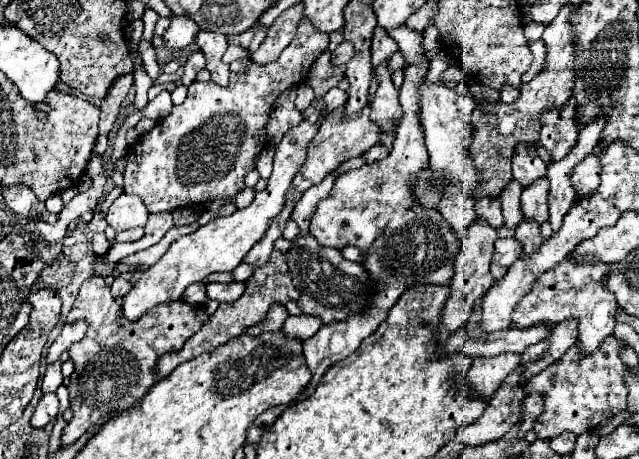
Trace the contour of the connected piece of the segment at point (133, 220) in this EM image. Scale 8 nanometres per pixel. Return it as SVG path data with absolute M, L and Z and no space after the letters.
M122 193L110 207L106 221L112 229L116 231L126 231L134 227L144 227L148 221L148 211L136 195L126 195Z

